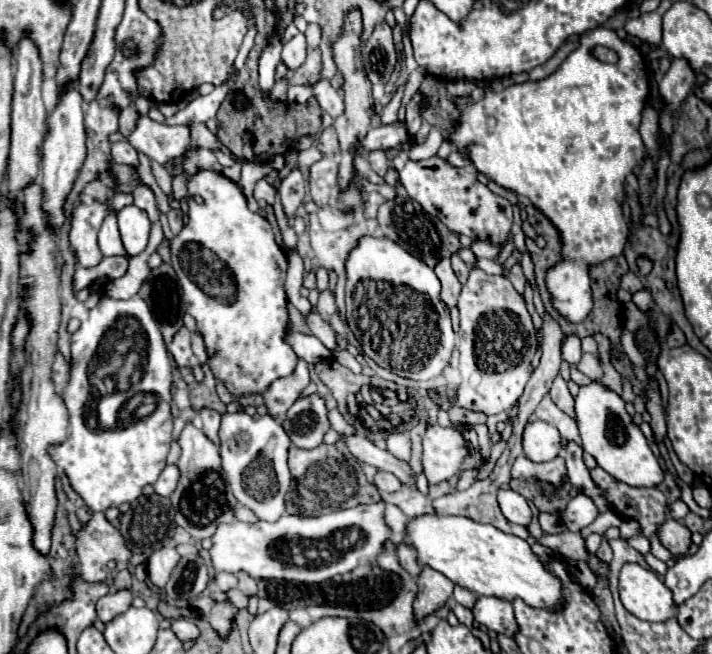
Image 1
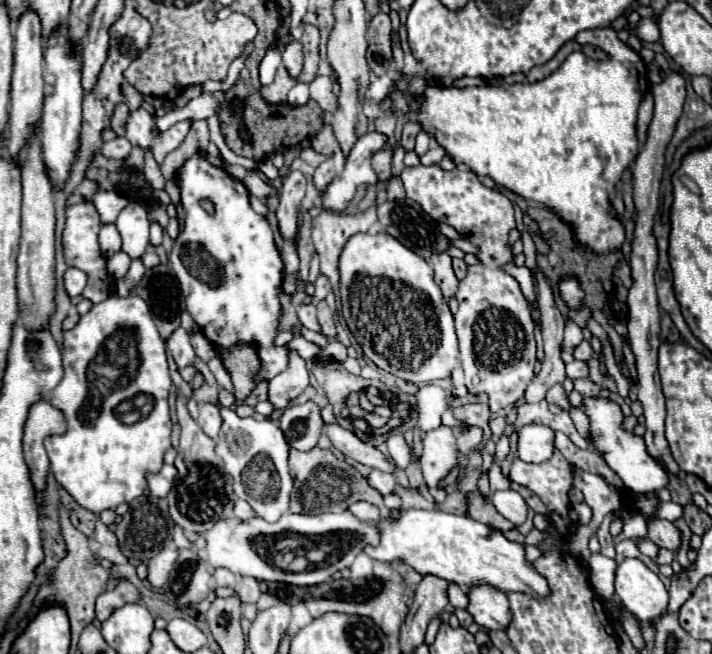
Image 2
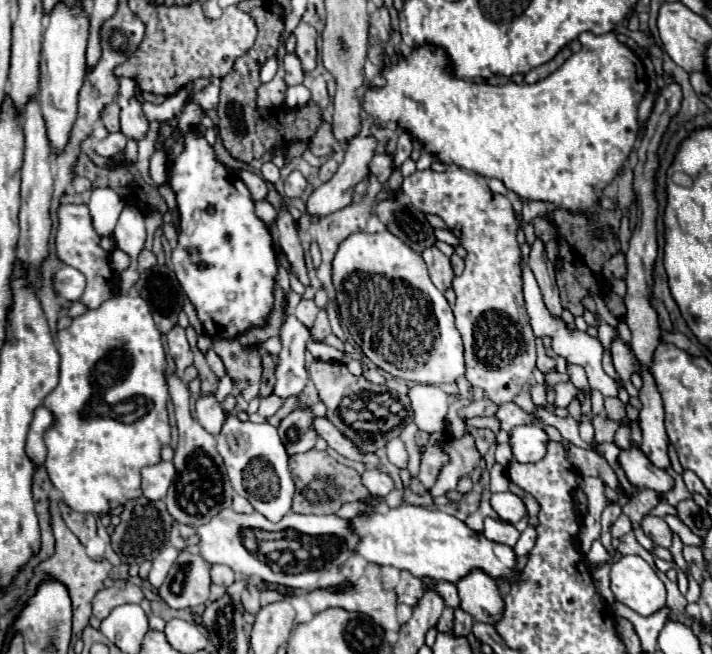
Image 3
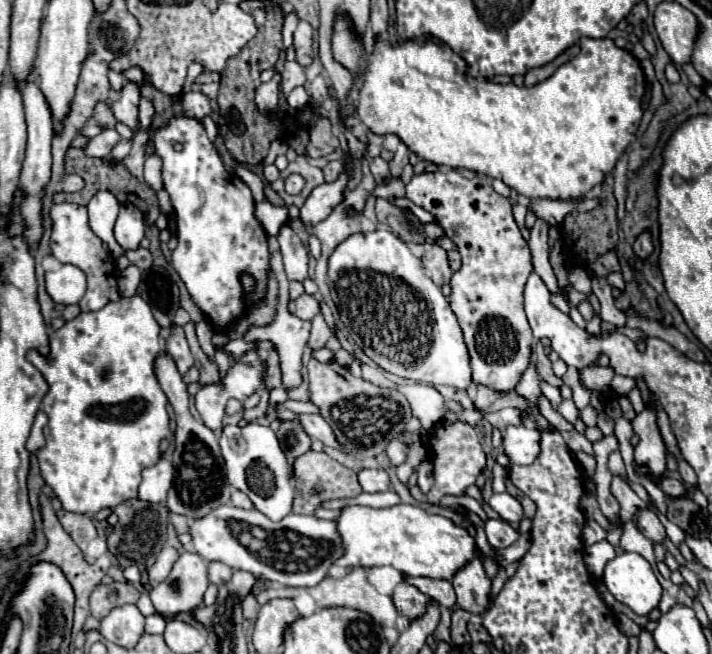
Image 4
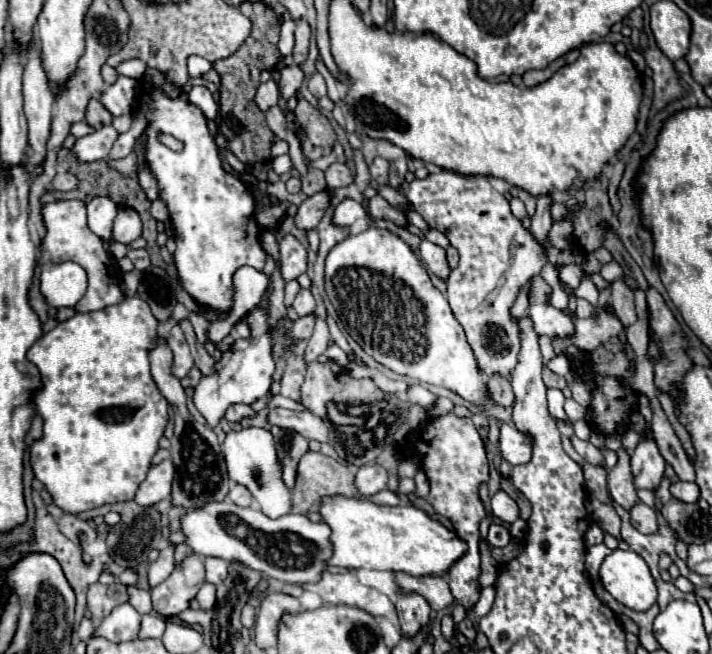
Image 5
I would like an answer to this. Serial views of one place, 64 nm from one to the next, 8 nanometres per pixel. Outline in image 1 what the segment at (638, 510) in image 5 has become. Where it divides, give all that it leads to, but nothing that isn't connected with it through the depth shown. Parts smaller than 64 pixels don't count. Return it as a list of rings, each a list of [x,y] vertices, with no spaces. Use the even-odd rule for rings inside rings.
[[[664,520],[664,524],[660,524],[658,528],[658,540],[674,554],[674,556],[680,556],[680,554],[686,554],[688,552],[688,546],[692,544],[690,540],[690,530],[676,522],[676,520]]]

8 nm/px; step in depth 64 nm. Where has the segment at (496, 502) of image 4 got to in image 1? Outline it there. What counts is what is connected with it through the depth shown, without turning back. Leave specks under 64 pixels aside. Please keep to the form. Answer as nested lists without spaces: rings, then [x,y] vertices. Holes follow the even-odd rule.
[[[500,490],[500,492],[498,492],[498,506],[500,506],[502,514],[504,514],[510,522],[528,526],[528,522],[530,522],[530,518],[532,518],[532,512],[530,512],[530,506],[528,506],[528,502],[524,500],[524,496],[520,496],[520,494],[514,492],[514,490]]]

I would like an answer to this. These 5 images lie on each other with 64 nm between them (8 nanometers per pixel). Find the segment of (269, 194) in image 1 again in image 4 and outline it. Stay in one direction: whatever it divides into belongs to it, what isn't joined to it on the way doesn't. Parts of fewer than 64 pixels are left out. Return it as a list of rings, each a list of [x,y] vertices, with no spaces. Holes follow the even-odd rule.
[[[236,164],[236,176],[252,190],[252,196],[254,196],[254,200],[256,202],[262,202],[264,200],[264,184],[262,184],[262,180],[254,174],[254,172],[250,172],[250,170],[246,170],[242,164]]]

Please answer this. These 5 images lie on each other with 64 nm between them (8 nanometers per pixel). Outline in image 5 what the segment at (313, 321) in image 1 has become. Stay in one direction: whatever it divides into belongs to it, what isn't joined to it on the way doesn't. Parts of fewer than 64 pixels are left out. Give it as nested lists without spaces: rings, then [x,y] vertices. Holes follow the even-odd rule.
[[[300,288],[300,292],[298,292],[292,308],[294,308],[300,316],[306,316],[306,314],[312,314],[312,312],[314,312],[314,306],[316,306],[316,302],[314,302],[312,292],[310,292],[308,288]]]

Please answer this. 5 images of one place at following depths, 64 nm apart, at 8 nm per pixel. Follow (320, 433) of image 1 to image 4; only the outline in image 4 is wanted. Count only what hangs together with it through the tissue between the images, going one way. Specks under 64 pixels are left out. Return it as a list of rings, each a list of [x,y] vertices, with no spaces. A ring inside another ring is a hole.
[[[282,422],[280,430],[276,432],[280,444],[282,444],[282,450],[286,454],[286,460],[290,464],[290,480],[292,480],[292,464],[298,456],[302,456],[304,452],[310,450],[310,436],[296,424],[296,422]]]

